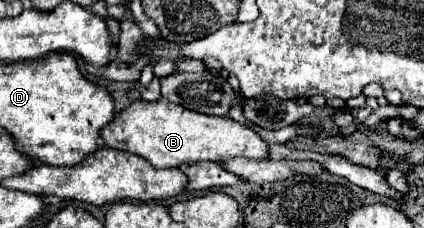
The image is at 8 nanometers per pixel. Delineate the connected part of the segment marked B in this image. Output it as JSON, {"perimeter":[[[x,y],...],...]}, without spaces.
{"perimeter":[[[135,101],[125,111],[117,113],[113,123],[101,131],[107,147],[131,151],[145,157],[155,167],[179,167],[197,161],[227,161],[235,157],[269,159],[269,143],[263,141],[251,127],[233,121],[231,117],[211,117],[189,111],[181,105],[159,101]]]}

